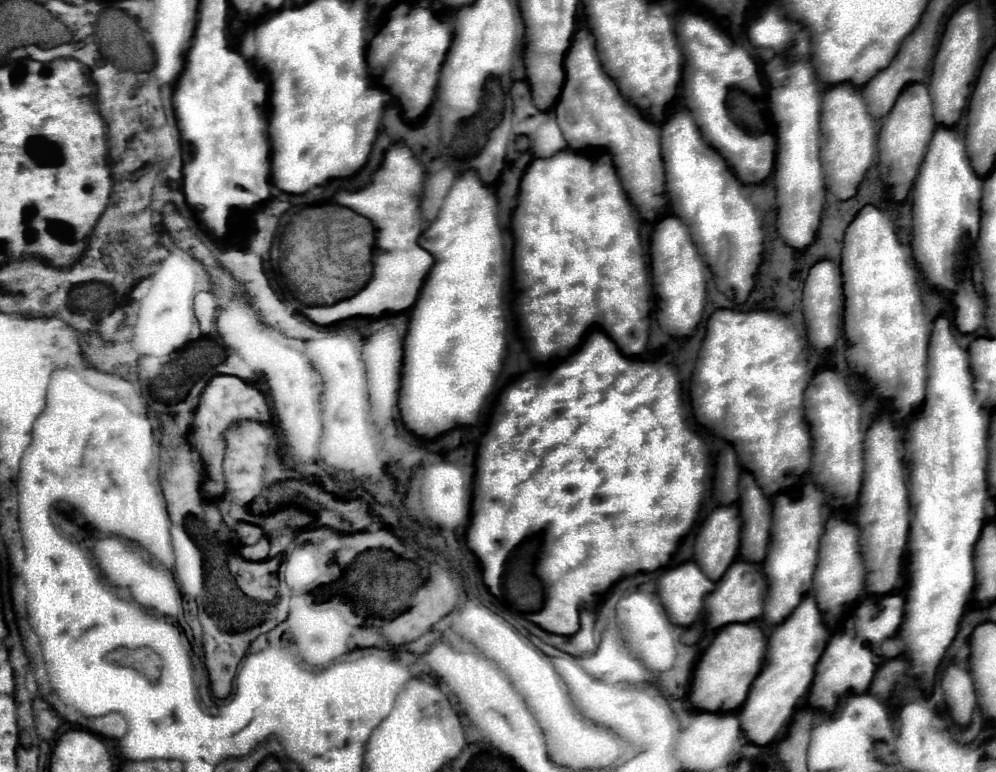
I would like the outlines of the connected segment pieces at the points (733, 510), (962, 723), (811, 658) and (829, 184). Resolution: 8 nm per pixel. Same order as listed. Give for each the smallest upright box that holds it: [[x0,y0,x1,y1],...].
[[694,504,740,582],[942,666,976,728],[738,594,830,746],[820,84,876,200]]

